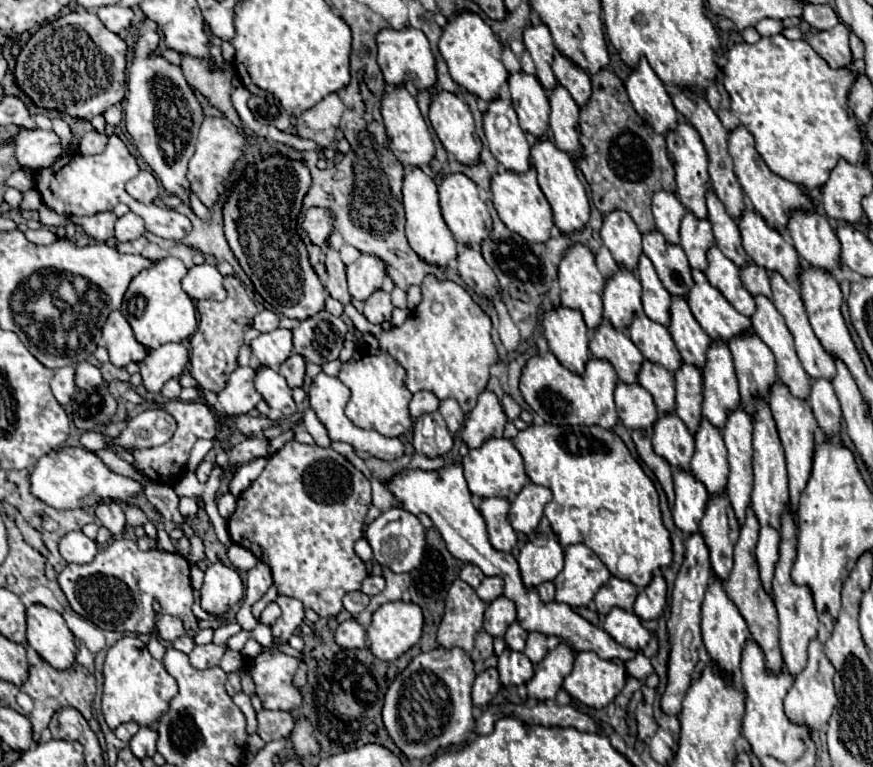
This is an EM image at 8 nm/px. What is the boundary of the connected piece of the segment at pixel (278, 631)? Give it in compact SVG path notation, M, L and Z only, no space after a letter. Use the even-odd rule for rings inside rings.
M277 597L275 603L281 607L281 617L277 623L271 627L273 629L273 645L269 649L277 649L277 643L287 643L291 633L303 623L305 613L303 613L303 603L291 597Z

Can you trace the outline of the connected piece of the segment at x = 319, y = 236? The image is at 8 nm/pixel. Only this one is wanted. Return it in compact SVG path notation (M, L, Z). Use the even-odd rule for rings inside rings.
M321 207L307 209L305 219L303 219L303 229L307 231L311 243L321 247L327 241L327 237L331 235L331 229L333 229L333 221L331 221L329 211L325 211Z

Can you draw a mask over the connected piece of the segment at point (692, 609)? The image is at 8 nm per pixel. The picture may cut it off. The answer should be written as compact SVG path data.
M695 533L687 537L685 545L685 561L679 569L679 575L675 579L675 587L671 593L671 615L667 621L671 651L669 651L669 663L667 663L667 687L661 697L663 711L667 715L679 715L681 713L681 701L691 685L691 673L699 661L697 649L701 647L701 605L707 591L707 583L711 581L711 565L709 565L709 551L703 541L701 533Z

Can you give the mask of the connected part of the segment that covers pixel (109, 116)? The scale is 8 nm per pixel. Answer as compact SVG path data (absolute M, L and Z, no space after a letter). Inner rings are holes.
M117 103L117 105L113 105L113 107L109 107L105 113L103 113L103 117L105 117L105 121L107 121L107 125L119 125L121 123L121 117L123 117L123 109L121 109L121 105Z

